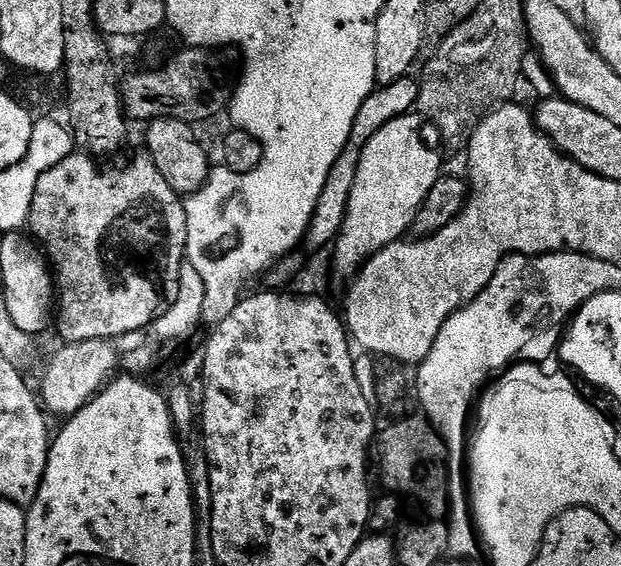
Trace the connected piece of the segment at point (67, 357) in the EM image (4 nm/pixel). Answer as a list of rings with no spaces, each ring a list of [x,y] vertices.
[[[106,340],[67,342],[59,347],[59,350],[51,356],[50,363],[42,374],[40,402],[51,415],[54,413],[69,416],[83,410],[91,398],[115,377],[114,369],[118,366],[120,354]]]

